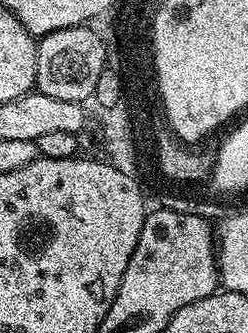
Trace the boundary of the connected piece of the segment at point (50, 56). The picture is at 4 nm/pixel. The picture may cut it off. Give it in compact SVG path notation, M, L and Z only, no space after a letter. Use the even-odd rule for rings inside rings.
M88 25L66 27L36 41L35 88L50 99L87 102L95 94L98 78L107 69L108 47L95 28Z

